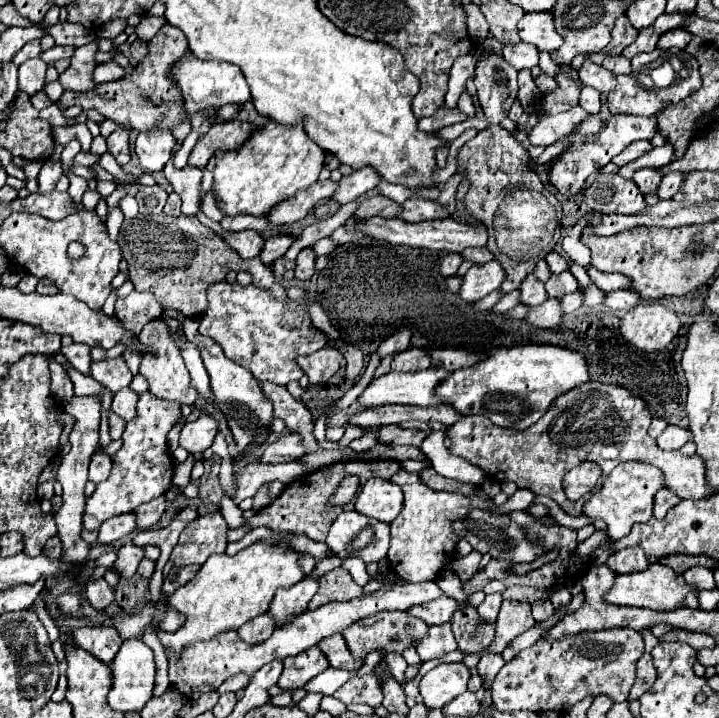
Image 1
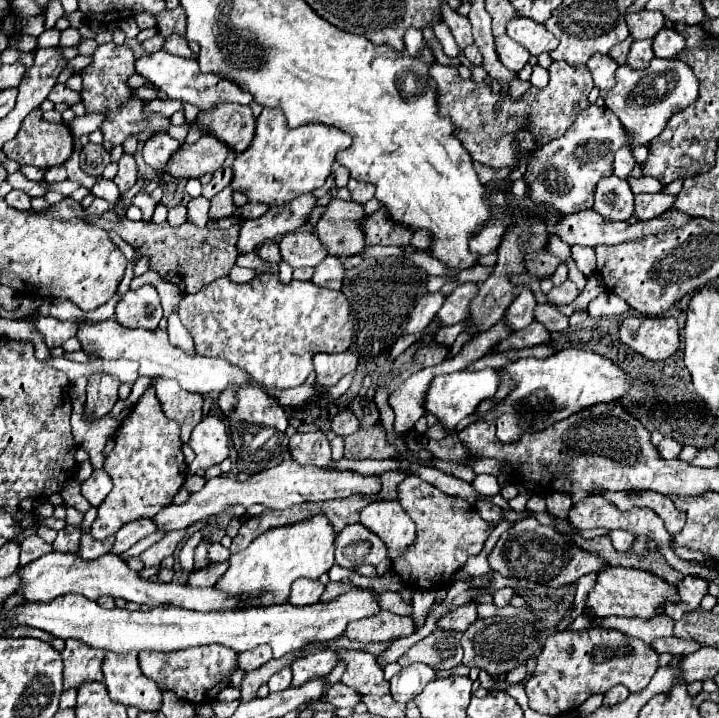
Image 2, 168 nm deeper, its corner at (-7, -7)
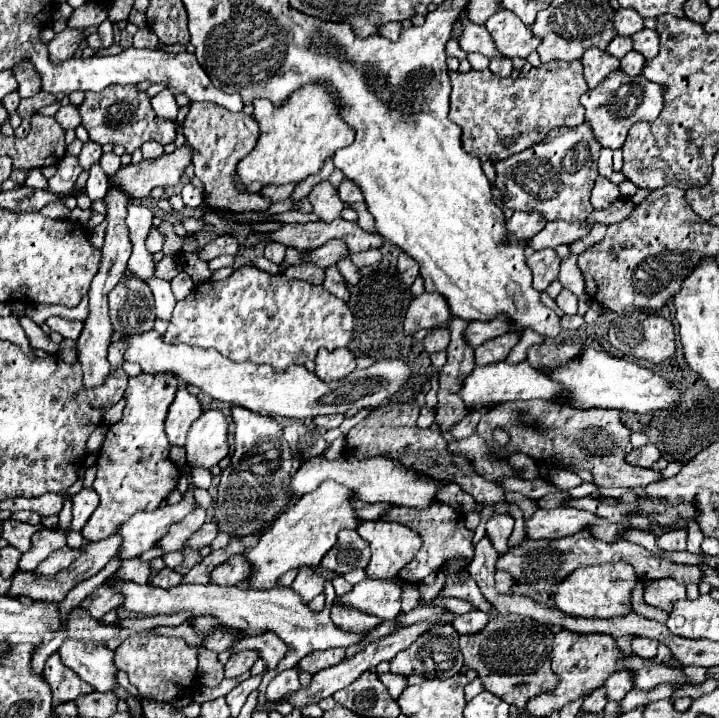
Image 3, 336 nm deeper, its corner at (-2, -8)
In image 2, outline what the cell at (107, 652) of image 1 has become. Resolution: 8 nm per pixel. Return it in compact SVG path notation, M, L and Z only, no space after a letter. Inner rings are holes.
M73 639L65 641L65 649L61 651L61 659L65 663L63 671L63 689L77 689L85 681L103 681L101 675L101 659L105 651L97 651L93 647L85 647Z

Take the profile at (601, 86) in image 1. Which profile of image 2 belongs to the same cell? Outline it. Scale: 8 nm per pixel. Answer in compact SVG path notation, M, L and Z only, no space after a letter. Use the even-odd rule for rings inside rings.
M593 55L589 61L587 61L587 67L589 71L593 73L593 81L595 81L595 87L601 89L601 91L607 91L609 87L613 87L615 83L615 71L617 71L617 63L615 59L611 59L609 55Z

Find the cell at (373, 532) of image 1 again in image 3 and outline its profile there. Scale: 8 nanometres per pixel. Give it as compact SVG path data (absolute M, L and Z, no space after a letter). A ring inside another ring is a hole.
M340 530L336 544L324 556L322 566L328 570L336 570L338 574L346 574L354 568L366 568L370 560L370 548L364 538L356 530Z

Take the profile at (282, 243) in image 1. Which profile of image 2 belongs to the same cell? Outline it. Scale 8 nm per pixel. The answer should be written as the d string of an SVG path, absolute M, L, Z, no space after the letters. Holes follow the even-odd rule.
M295 231L281 237L279 243L283 261L287 261L293 269L295 267L317 267L325 257L327 249L317 239L315 233L309 231Z

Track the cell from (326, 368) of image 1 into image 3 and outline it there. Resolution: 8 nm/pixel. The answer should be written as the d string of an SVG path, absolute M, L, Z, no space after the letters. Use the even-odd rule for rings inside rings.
M336 348L332 352L320 350L316 354L316 376L324 382L340 380L348 376L356 368L356 360L348 348Z

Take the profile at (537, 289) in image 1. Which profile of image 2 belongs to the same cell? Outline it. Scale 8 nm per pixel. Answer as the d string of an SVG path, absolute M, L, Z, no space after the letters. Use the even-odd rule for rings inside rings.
M521 289L517 299L509 305L505 311L505 323L511 331L521 331L533 321L533 309L535 309L535 297L529 289Z

